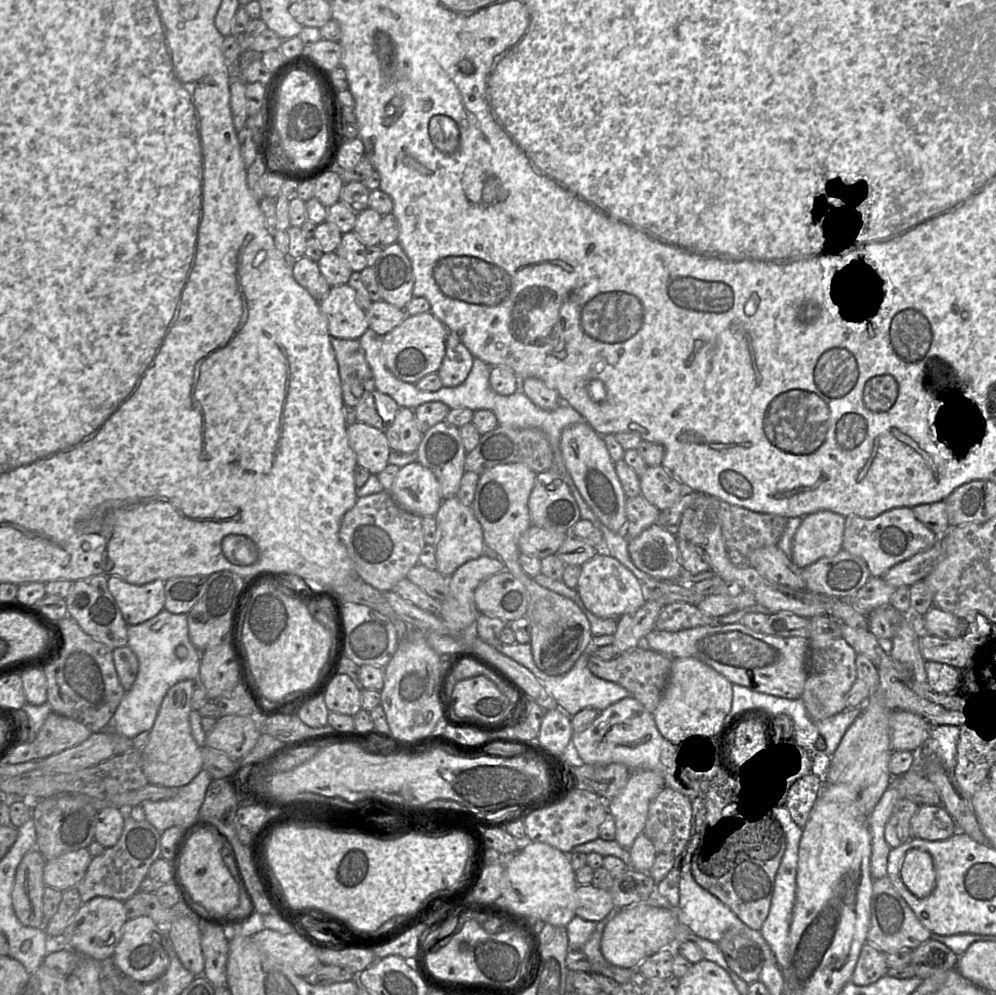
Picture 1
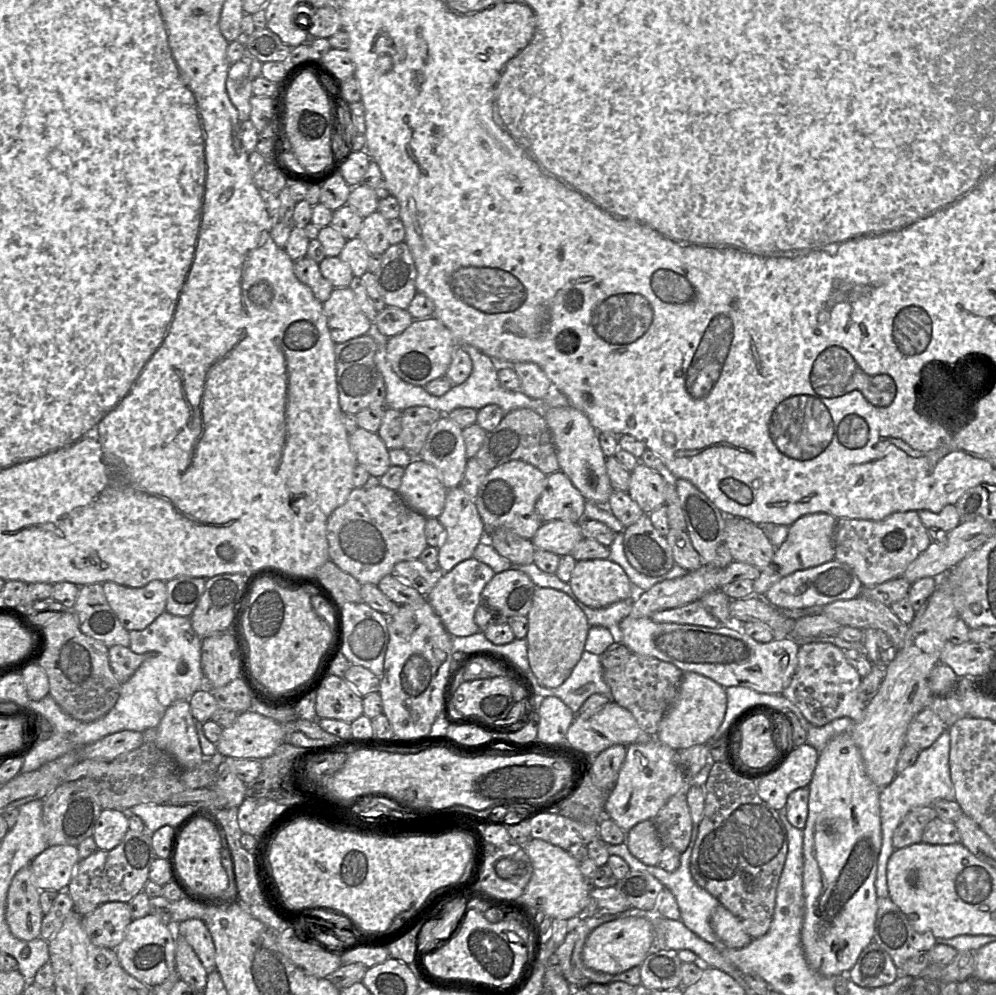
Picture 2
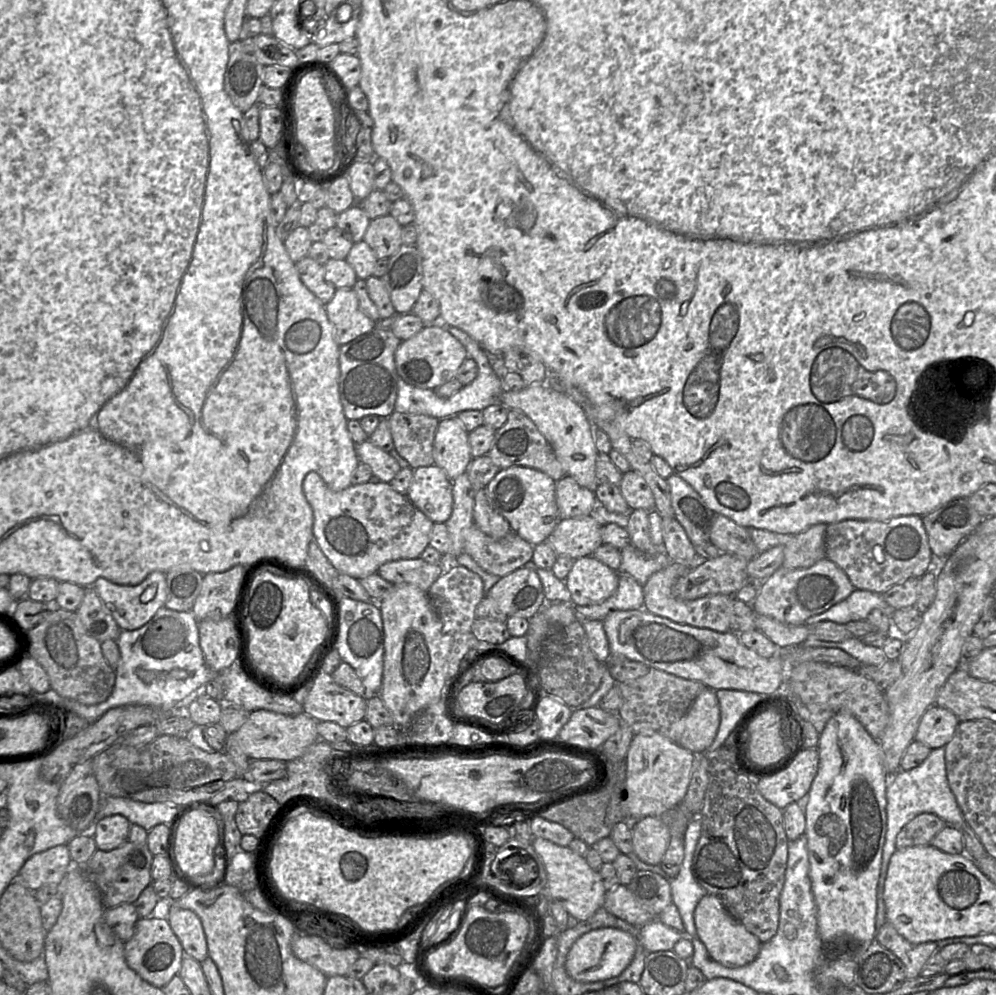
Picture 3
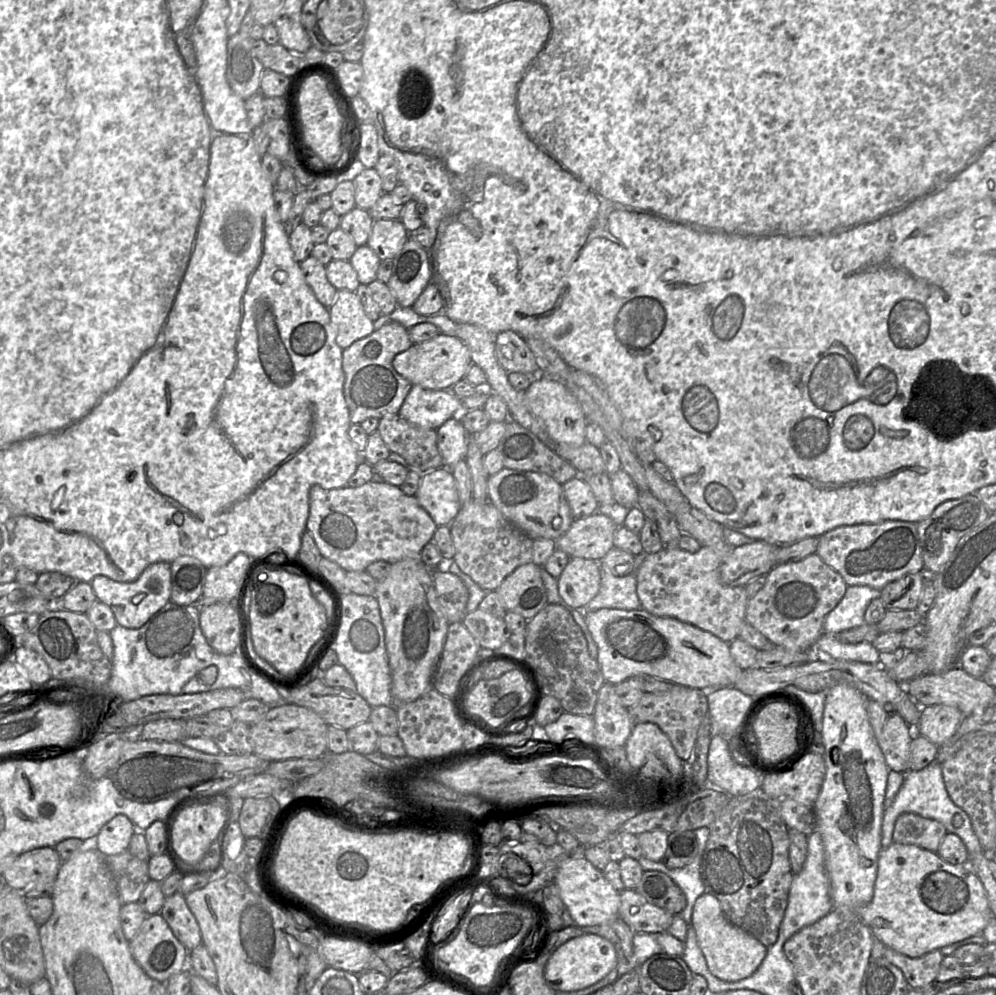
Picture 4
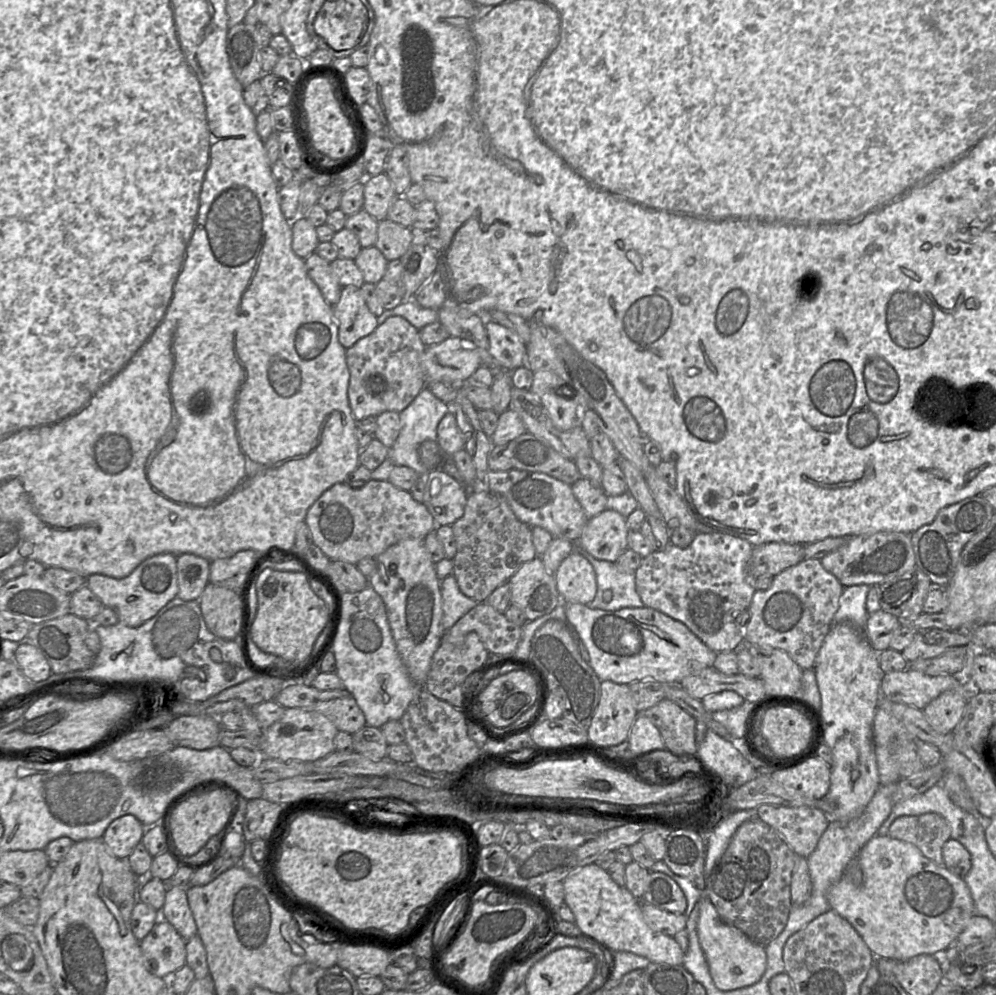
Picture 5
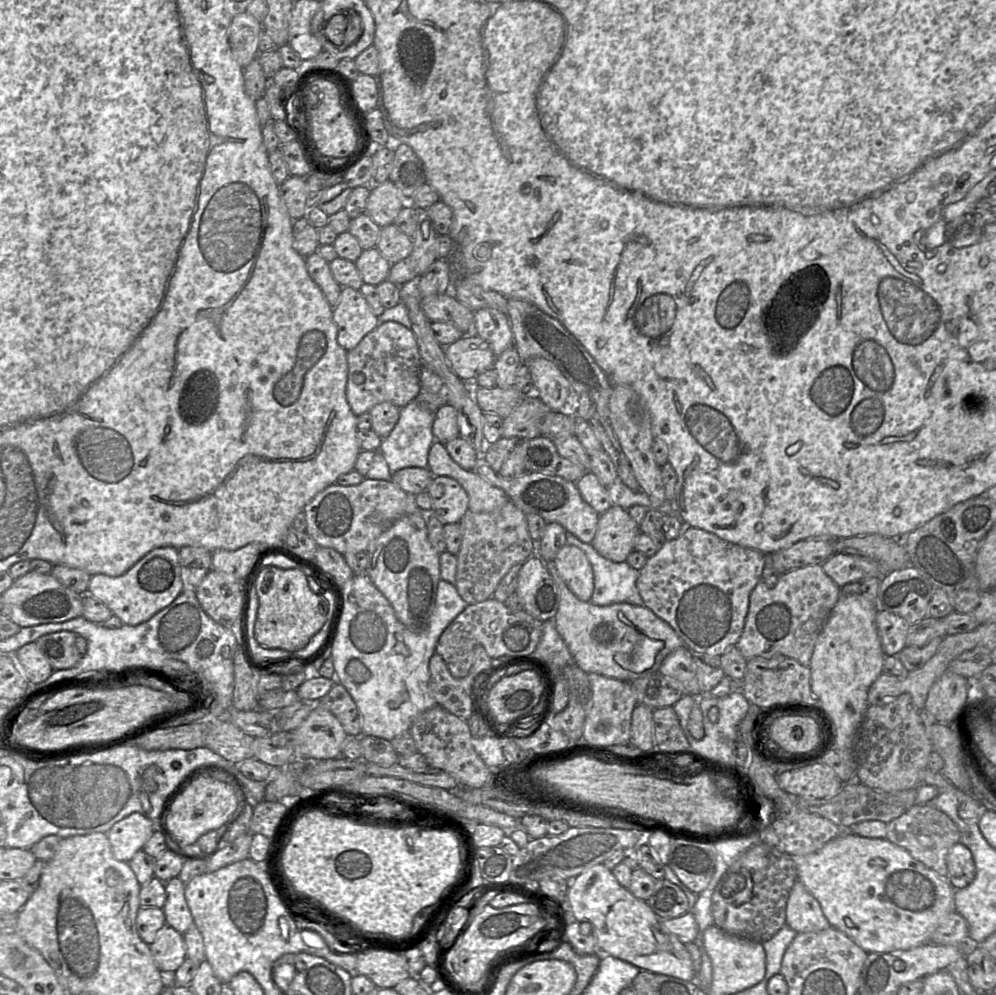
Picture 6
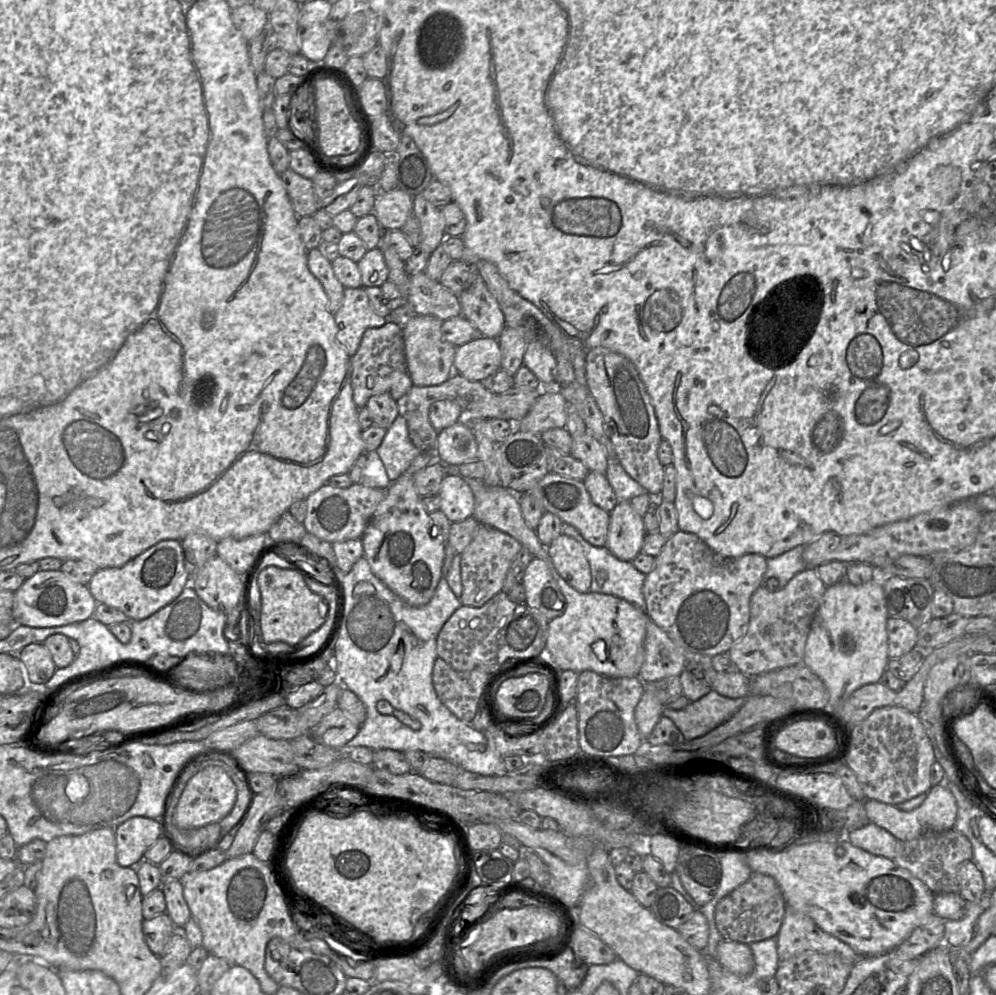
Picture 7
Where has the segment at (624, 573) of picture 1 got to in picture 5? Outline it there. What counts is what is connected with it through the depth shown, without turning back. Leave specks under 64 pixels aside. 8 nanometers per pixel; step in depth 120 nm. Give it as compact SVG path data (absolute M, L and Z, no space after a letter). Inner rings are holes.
M579 549L561 562L554 577L562 602L589 604L596 596L595 570Z

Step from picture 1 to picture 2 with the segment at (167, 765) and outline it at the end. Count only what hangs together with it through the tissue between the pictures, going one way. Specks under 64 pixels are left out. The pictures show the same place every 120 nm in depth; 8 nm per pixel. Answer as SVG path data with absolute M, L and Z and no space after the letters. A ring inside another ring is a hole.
M189 701L174 702L157 726L154 742L171 755L181 768L187 770L197 768L205 759L195 723Z

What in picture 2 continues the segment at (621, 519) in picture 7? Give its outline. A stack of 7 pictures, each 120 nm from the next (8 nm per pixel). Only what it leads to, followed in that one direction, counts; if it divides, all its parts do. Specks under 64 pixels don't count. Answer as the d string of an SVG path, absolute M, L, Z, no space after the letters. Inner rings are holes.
M552 520L542 523L531 541L536 549L564 556L571 554L583 538L580 523Z

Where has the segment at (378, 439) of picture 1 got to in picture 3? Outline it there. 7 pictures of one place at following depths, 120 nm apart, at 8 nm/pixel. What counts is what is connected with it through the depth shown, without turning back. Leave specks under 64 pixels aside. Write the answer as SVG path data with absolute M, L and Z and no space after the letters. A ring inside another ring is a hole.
M367 439L356 444L356 453L361 463L369 465L374 476L382 482L389 483L400 471L401 467L389 452L385 452Z

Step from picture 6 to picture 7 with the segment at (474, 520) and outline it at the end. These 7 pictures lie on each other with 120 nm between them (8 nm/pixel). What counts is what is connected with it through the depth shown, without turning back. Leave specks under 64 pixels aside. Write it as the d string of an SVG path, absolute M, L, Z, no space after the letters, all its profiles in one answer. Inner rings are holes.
M480 524L469 546L461 554L462 605L482 607L503 591L503 585L515 556L523 545L512 536L492 527Z

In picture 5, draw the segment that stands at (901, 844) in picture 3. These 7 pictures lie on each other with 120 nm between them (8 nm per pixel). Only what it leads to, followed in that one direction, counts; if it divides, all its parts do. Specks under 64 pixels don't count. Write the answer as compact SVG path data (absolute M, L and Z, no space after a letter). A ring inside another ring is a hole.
M939 814L900 816L891 824L888 835L914 845L926 858L944 866L942 848L951 839L951 827Z

